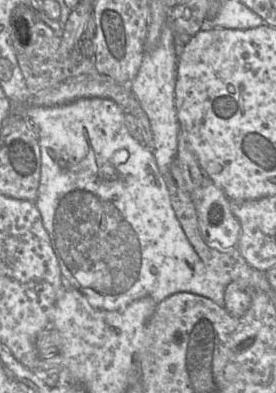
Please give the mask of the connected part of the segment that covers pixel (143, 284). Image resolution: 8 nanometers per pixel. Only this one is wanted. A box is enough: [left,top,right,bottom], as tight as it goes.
[23,20,232,311]

